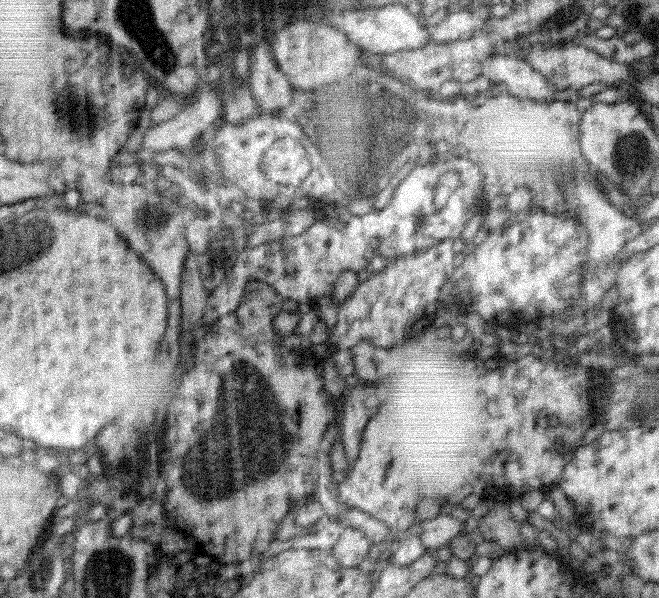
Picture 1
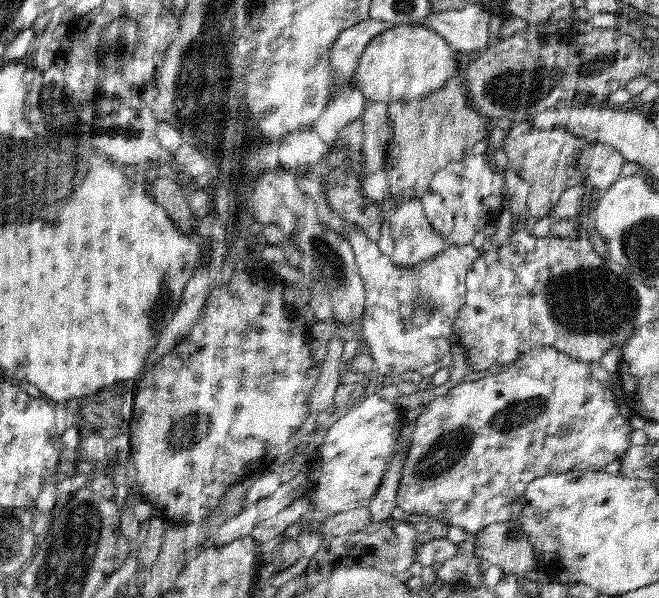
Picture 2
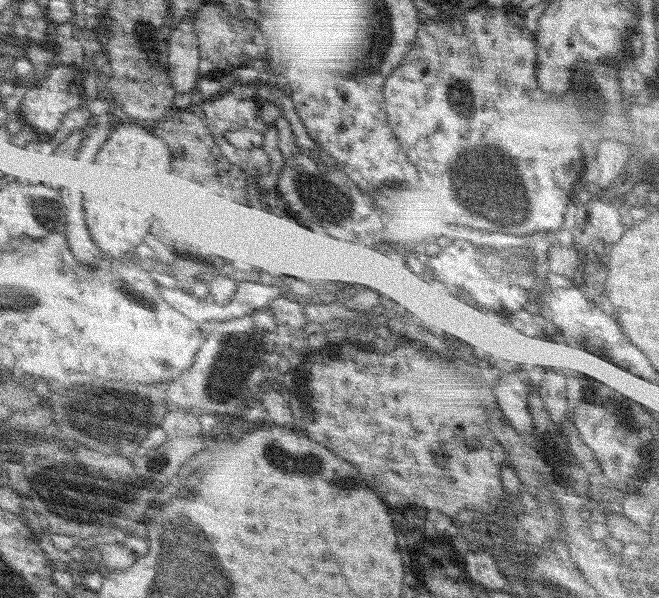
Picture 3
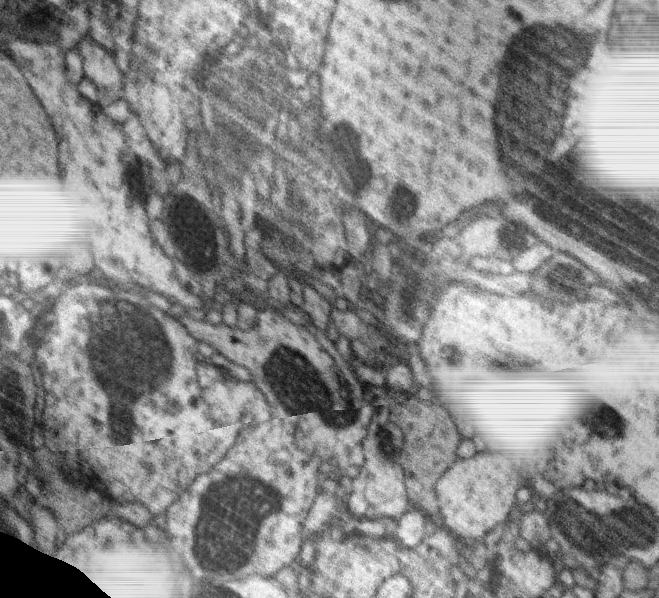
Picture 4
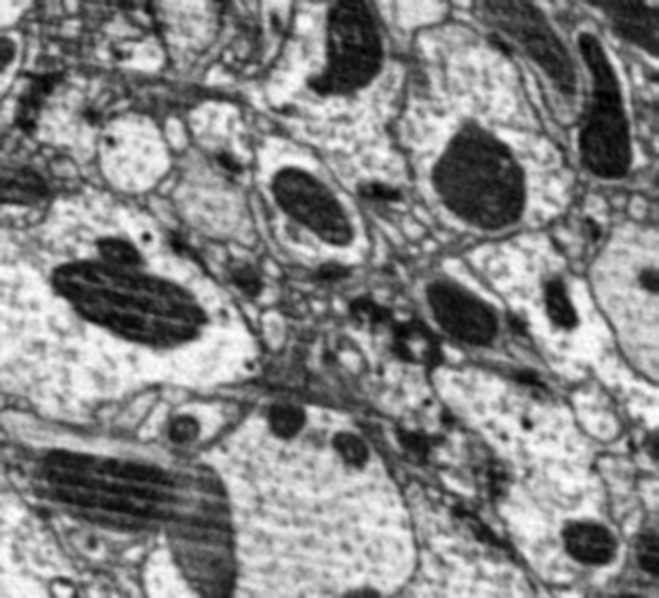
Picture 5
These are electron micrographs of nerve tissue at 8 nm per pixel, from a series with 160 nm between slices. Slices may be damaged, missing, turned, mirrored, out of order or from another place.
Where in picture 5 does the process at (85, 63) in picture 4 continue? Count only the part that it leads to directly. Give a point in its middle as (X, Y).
(595, 412)

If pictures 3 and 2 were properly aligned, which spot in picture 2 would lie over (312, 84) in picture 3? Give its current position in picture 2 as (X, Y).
(524, 260)

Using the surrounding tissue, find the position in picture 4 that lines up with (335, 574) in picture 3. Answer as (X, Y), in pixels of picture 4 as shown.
(395, 43)

